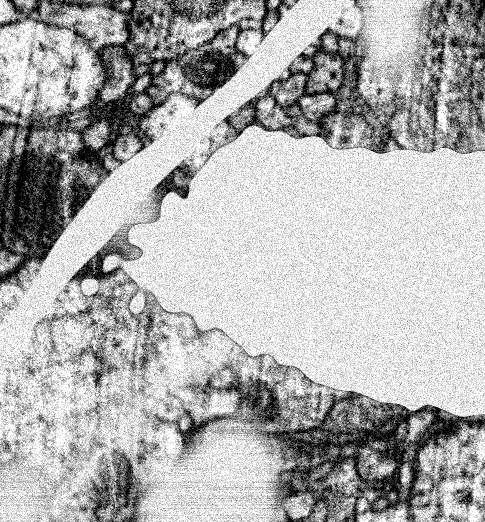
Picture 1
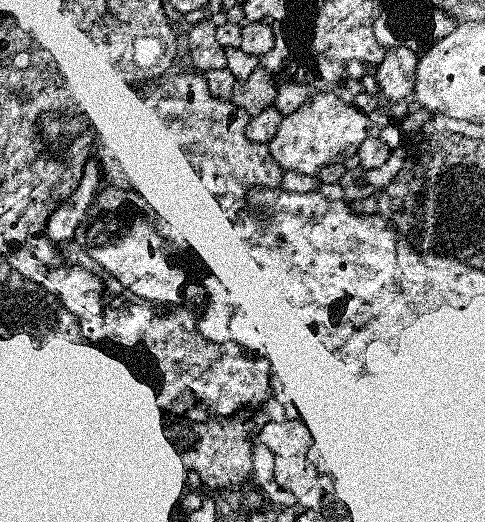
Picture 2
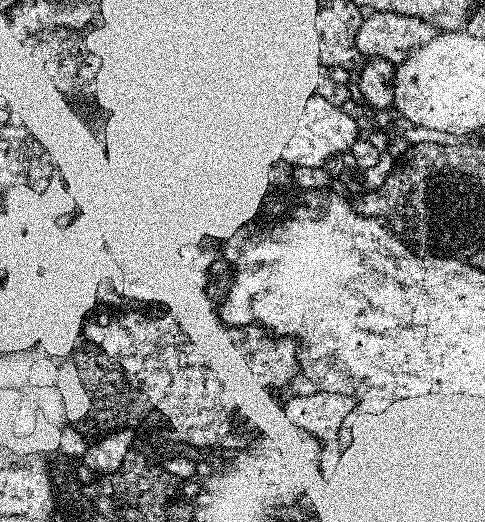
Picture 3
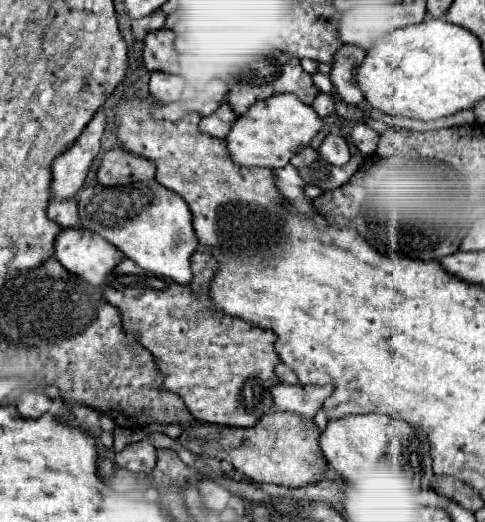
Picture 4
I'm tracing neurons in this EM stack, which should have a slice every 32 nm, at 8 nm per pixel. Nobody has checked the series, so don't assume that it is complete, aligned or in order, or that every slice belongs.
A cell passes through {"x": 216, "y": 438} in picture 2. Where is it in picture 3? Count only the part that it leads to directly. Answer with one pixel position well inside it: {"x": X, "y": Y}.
{"x": 270, "y": 474}

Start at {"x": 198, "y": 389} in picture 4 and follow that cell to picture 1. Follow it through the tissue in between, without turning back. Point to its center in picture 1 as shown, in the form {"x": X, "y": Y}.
{"x": 292, "y": 377}

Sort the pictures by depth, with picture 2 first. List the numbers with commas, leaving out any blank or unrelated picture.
2, 3, 1, 4

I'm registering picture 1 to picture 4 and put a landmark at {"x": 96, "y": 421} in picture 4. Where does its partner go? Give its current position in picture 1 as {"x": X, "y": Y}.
{"x": 412, "y": 425}

